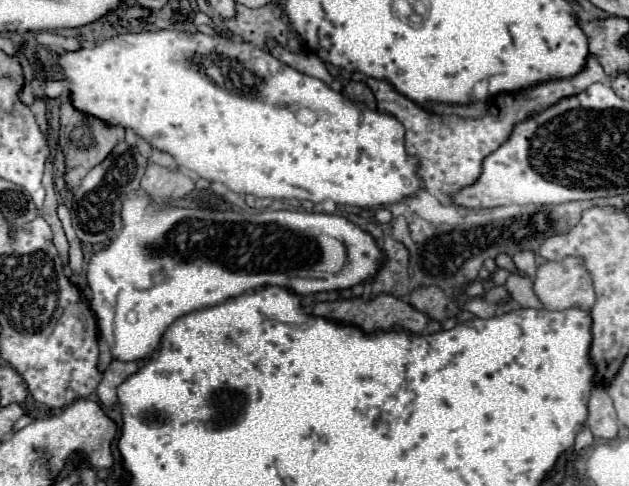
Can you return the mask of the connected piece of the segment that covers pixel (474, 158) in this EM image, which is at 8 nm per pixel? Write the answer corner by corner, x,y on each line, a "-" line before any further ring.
588,54
584,70
580,70
572,78
558,78
558,80
546,80
536,86
530,86
520,92
506,92
506,94
496,94
494,100
488,102
486,116
476,118
476,120
466,120
462,116
436,116
430,114
428,110
418,110
418,104
400,94
388,80
376,80
370,76
364,76
360,72
352,74
356,80
362,80
370,86
378,100
378,110
396,116
404,128
406,128
406,150
410,154
418,156
420,168
418,176
424,182
424,188
438,198
442,206
456,206
452,202
452,196
460,192
466,186
472,186
482,172
482,162
486,156
490,156
494,150
498,150
512,134
514,126
528,120
530,116
546,110
548,106
554,106
562,98
570,98
574,94
584,92
590,84
594,82
608,82
608,76
604,74
600,62
596,60
594,54

